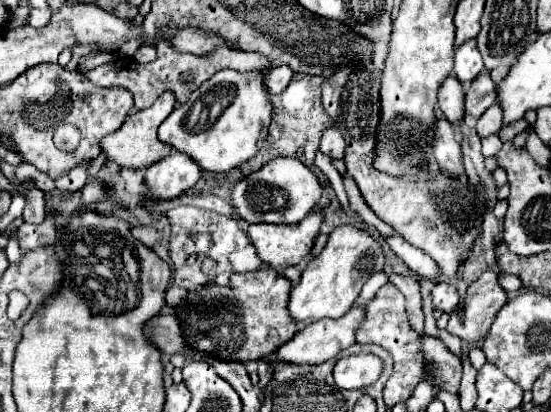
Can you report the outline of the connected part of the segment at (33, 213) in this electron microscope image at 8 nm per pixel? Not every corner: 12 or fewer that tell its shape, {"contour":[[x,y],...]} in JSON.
{"contour":[[33,182],[21,184],[27,196],[23,222],[45,220],[45,194]]}

